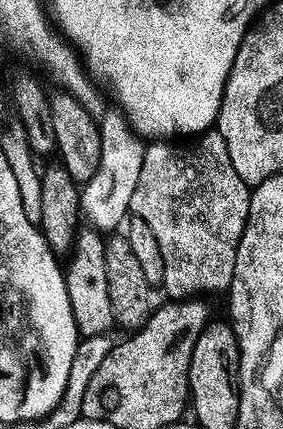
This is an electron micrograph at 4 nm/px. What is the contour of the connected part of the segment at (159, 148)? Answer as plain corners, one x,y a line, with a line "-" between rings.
215,128
209,129
205,133
201,133
195,141
187,143
184,146
182,142
152,142
145,147
144,161
141,166
141,173
138,176
138,182
134,189
133,200
131,205
131,215
142,218
147,222
150,229
154,232
154,236
158,240
158,247
161,251
162,259
165,263
165,276
162,283
163,290
168,291
169,299
189,299
193,296
204,296
206,292
227,291
232,285
234,264
237,261
237,244
241,240
242,230
249,218
249,206
251,187
242,181
238,172
234,169
234,164
230,162
229,151
226,150
225,139
222,134

